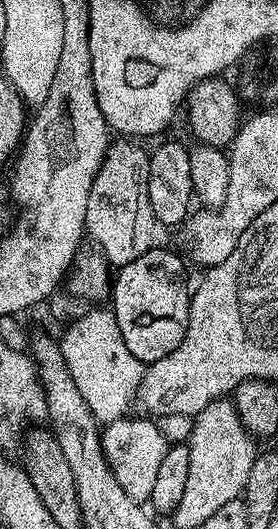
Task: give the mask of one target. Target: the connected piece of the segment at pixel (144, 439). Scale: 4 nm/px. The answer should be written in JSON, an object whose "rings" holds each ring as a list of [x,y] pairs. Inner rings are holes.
{"rings":[[[125,416],[107,423],[103,427],[100,439],[110,472],[114,472],[114,480],[118,480],[122,492],[126,492],[126,496],[130,496],[135,502],[144,504],[152,497],[154,479],[158,476],[162,460],[168,454],[170,443],[151,417],[132,417]]]}

